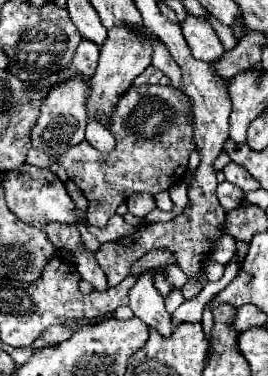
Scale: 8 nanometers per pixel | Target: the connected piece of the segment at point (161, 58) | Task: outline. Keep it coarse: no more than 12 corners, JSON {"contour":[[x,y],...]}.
{"contour":[[151,32],[155,52],[153,66],[171,78],[181,88],[181,68],[171,60],[165,44]]}

